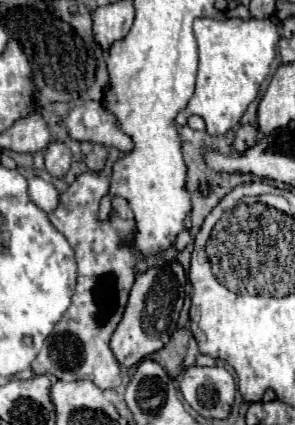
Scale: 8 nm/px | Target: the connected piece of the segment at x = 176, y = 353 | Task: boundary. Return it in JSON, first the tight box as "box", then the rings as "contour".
{"box":[150,328,190,378],"contour":[[[180,328],[176,330],[176,334],[172,334],[170,342],[160,352],[152,354],[150,358],[156,360],[174,378],[182,372],[182,360],[188,348],[188,340],[190,340],[190,332],[186,328]]]}

